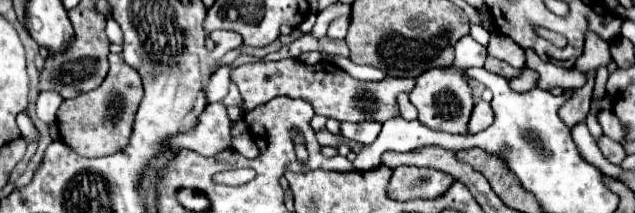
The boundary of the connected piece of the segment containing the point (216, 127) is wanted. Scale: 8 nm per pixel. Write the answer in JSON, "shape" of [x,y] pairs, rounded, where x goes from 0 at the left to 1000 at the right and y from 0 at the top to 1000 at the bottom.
{"shape":[[[348,474],[332,484],[313,549],[304,615],[272,634],[266,681],[272,709],[304,700],[317,728],[345,728],[345,709],[364,690],[362,587],[354,493]]]}

